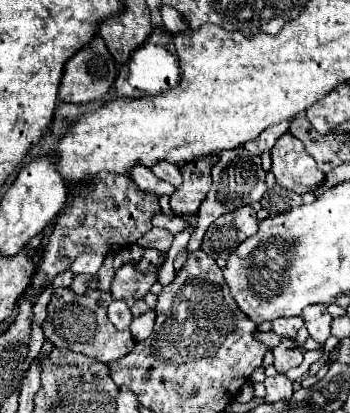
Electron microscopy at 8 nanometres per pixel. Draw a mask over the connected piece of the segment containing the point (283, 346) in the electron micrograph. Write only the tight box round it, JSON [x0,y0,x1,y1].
[273,339,303,373]

